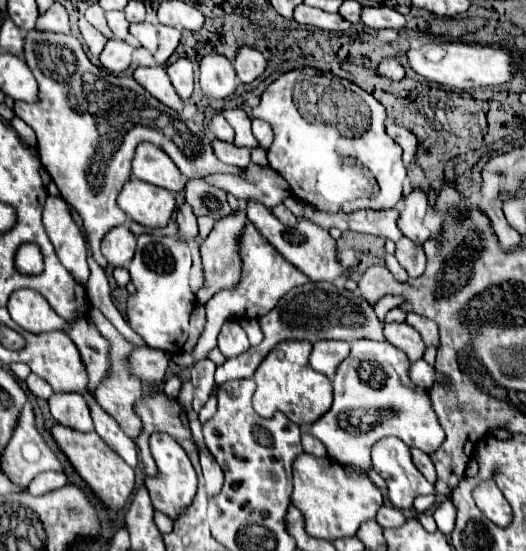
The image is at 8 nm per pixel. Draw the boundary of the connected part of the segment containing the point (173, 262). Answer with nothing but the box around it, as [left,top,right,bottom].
[127,234,195,354]

